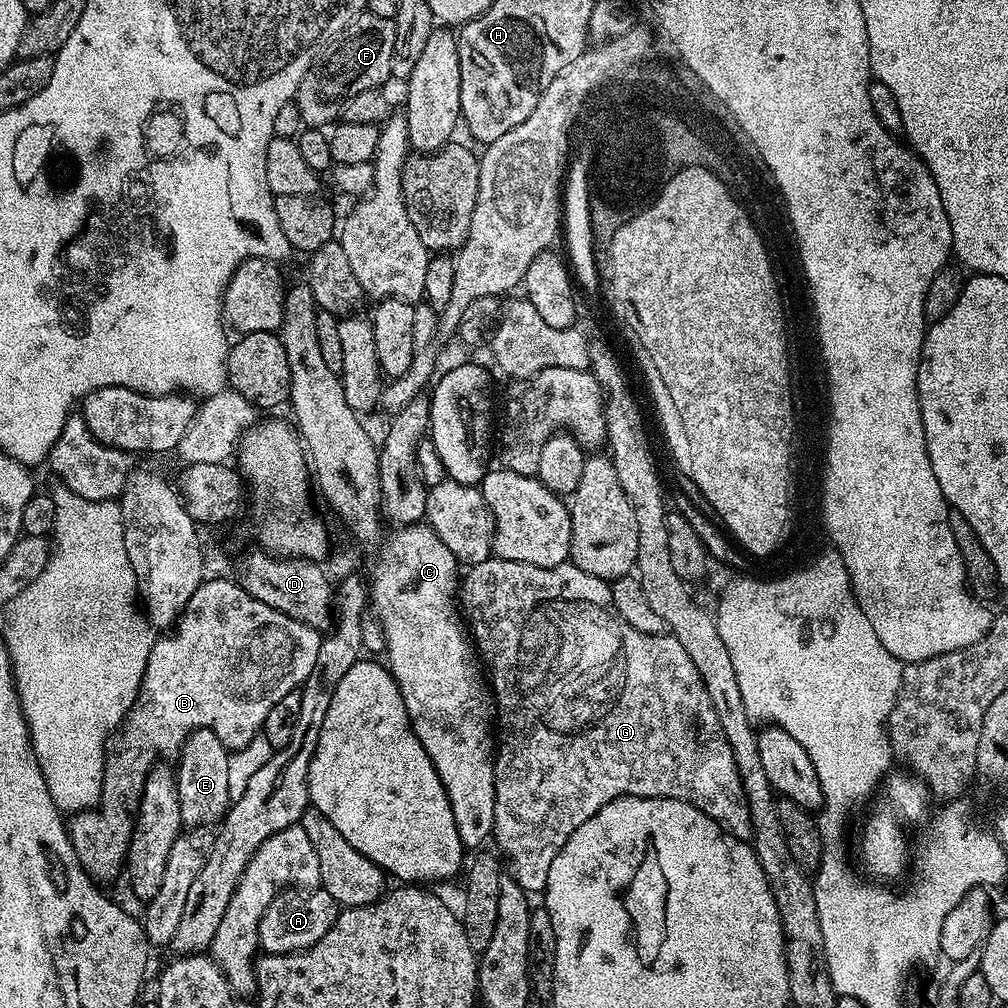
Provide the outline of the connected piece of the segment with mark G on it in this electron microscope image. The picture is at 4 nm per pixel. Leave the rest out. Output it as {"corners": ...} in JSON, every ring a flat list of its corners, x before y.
{"corners":[[490,558,490,559,488,559,488,560,487,560,487,561,486,561,486,562,478,562,478,563,477,563,477,564,474,564,474,565,471,565,471,567,469,567,469,568,468,568,468,569,467,569,467,571,465,571,465,572,468,572,468,573,466,573,466,574,465,574,465,576,464,576,464,573,463,573,463,576,462,576,462,583,461,583,461,584,460,584,460,585,459,585,459,588,458,588,458,600,459,600,459,603,460,603,460,604,461,604,461,605,462,605,462,616,463,616,463,619,464,619,464,620,465,620,465,621,466,621,466,628,467,628,467,631,468,631,468,632,469,632,469,633,470,633,470,636,471,636,471,639,472,639,472,640,473,640,473,641,474,641,474,647,475,647,475,649,476,649,476,651,477,651,477,653,478,653,478,656,479,656,479,659,480,659,480,660,481,660,481,661,482,661,482,664,483,664,483,667,484,667,484,668,485,668,485,669,486,669,486,676,487,676,487,679,488,679,488,680,489,680,489,681,490,681,490,687,491,687,491,689,492,689,492,695,493,695,493,697,494,697,494,709,495,709,495,715,496,715,496,716,497,716,497,717,498,717,498,747,497,747,497,748,496,748,496,749,495,749,495,774,496,774,496,793,495,793,495,794,494,794,494,822,493,822,493,830,492,830,492,836,493,836,493,837,494,837,494,842,495,842,495,840,496,840,496,844,497,844,497,846,498,846,498,847,500,847,500,848,501,848,501,850,502,850,502,851,504,851,504,856,505,856,505,857,504,857,504,856,503,856,503,859,504,859,504,860,505,860,505,861,506,861,506,864,507,864,507,860,506,860,506,859,508,859,508,864,509,864,509,866,510,866,510,867,512,867,512,868,509,868,509,869,510,869,510,875,512,875,512,876,513,876,513,878,515,878,515,879,516,879,516,881,517,881,517,882,518,882,518,886,522,886,522,890,523,890,523,891,524,891,524,892,527,892,527,893,529,893,529,894,535,894,535,892,536,892,536,894,540,894,540,893,543,893,543,891,544,891,544,887,545,887,545,886,546,886,546,878,550,878,550,862,554,862,554,858,555,858,555,857,556,857,556,855,557,855,557,854,558,854,558,850,562,850,562,846,566,846,566,842,567,842,567,841,568,841,568,839,569,839,569,838,570,838,570,834,574,834,574,830,578,830,578,826,582,826,582,822,586,822,586,818,594,818,594,814,598,814,598,810,602,810,602,806,606,806,606,805,607,805,607,804,610,804,610,803,612,803,612,800,613,800,613,799,614,799,614,798,618,798,618,797,619,797,619,796,645,796,645,797,646,797,646,798,674,798,674,799,675,799,675,800,681,800,681,801,682,801,682,802,686,802,686,803,687,803,687,804,692,804,692,805,694,805,694,806,695,806,695,808,697,808,697,809,698,809,698,810,702,810,702,811,703,811,703,812,705,812,705,814,707,814,707,816,709,816,709,817,710,817,710,819,712,819,712,820,715,820,715,821,716,821,716,823,717,823,717,824,719,824,719,825,720,825,720,827,721,827,721,828,723,828,723,829,724,829,724,831,726,831,726,832,729,832,729,833,730,833,730,835,731,835,731,836,736,836,736,837,737,837,737,838,739,838,739,840,748,840,748,839,749,839,749,837,751,837,751,835,752,835,752,819,751,819,751,818,750,818,750,814,749,814,749,813,748,813,748,799,746,799,746,798,745,798,745,796,744,796,744,788,743,788,743,786,742,786,742,785,741,785,741,784,740,784,740,775,739,775,739,774,738,774,738,766,737,766,737,765,736,765,736,763,735,763,735,762,734,762,734,754,733,754,733,753,732,753,732,750,731,750,731,748,730,748,730,742,728,742,728,741,727,741,727,740,726,740,726,734,724,734,724,733,723,733,723,730,722,730,722,726,721,726,721,725,720,725,720,722,719,722,719,720,718,720,718,714,716,714,716,713,715,713,715,708,714,708,714,706,713,706,713,705,712,705,712,704,711,704,711,700,710,700,710,695,709,695,709,694,708,694,708,693,707,693,707,690,706,690,706,686,705,686,705,685,704,685,704,684,703,684,703,680,702,680,702,678,701,678,701,677,700,677,700,676,699,676,699,672,698,672,698,670,696,670,696,669,695,669,695,666,694,666,694,662,693,662,693,661,692,661,692,660,691,660,691,658,690,658,690,655,689,655,689,654,686,654,686,650,684,650,684,649,683,649,683,648,682,648,682,644,681,644,681,643,680,643,680,642,678,642,678,641,677,641,677,640,676,640,676,639,675,639,675,637,674,637,674,636,673,636,673,635,671,635,671,634,661,634,661,635,658,635,658,636,655,636,655,635,654,635,654,634,642,634,642,633,641,633,641,632,639,632,639,631,638,631,638,630,634,630,634,626,630,626,630,622,626,622,626,618,622,618,622,614,618,614,618,610,617,610,617,609,616,609,616,607,615,607,615,606,614,606,614,598,613,598,613,597,612,597,612,584,611,584,611,583,609,583,609,581,606,581,606,580,603,580,603,579,602,579,602,578,598,578,598,577,595,577,595,576,593,576,593,575,592,575,592,574,588,574,588,573,587,573,587,572,586,572,586,571,585,571,585,570,580,570,580,569,579,569,579,568,578,568,578,566,576,566,576,565,574,565,574,564,572,564,572,563,571,563,571,562,565,562,565,563,563,563,563,564,559,564,559,565,558,565,558,566,554,566,554,567,553,567,553,568,543,568,543,567,542,567,542,566,534,566,534,565,533,565,533,564,527,564,527,563,526,563,526,562,510,562,510,561,509,561,509,560,498,560,498,559,495,559,495,558]]}

